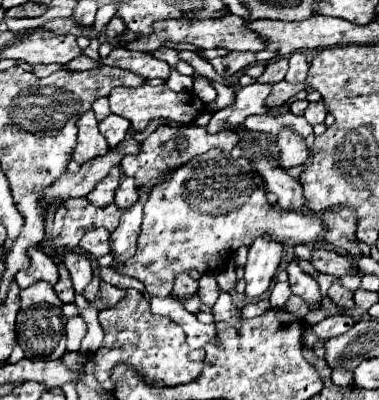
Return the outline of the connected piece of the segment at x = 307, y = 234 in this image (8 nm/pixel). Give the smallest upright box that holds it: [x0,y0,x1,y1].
[112,148,332,296]

